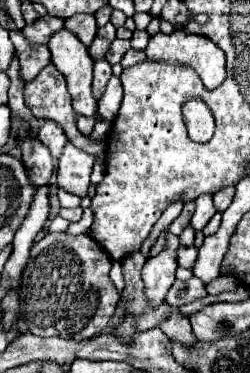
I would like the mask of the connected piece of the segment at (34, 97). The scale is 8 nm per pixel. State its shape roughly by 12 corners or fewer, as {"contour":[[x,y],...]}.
{"contour":[[48,64],[26,84],[24,102],[40,120],[56,120],[80,150],[104,158],[106,142],[76,128],[66,78]]}

